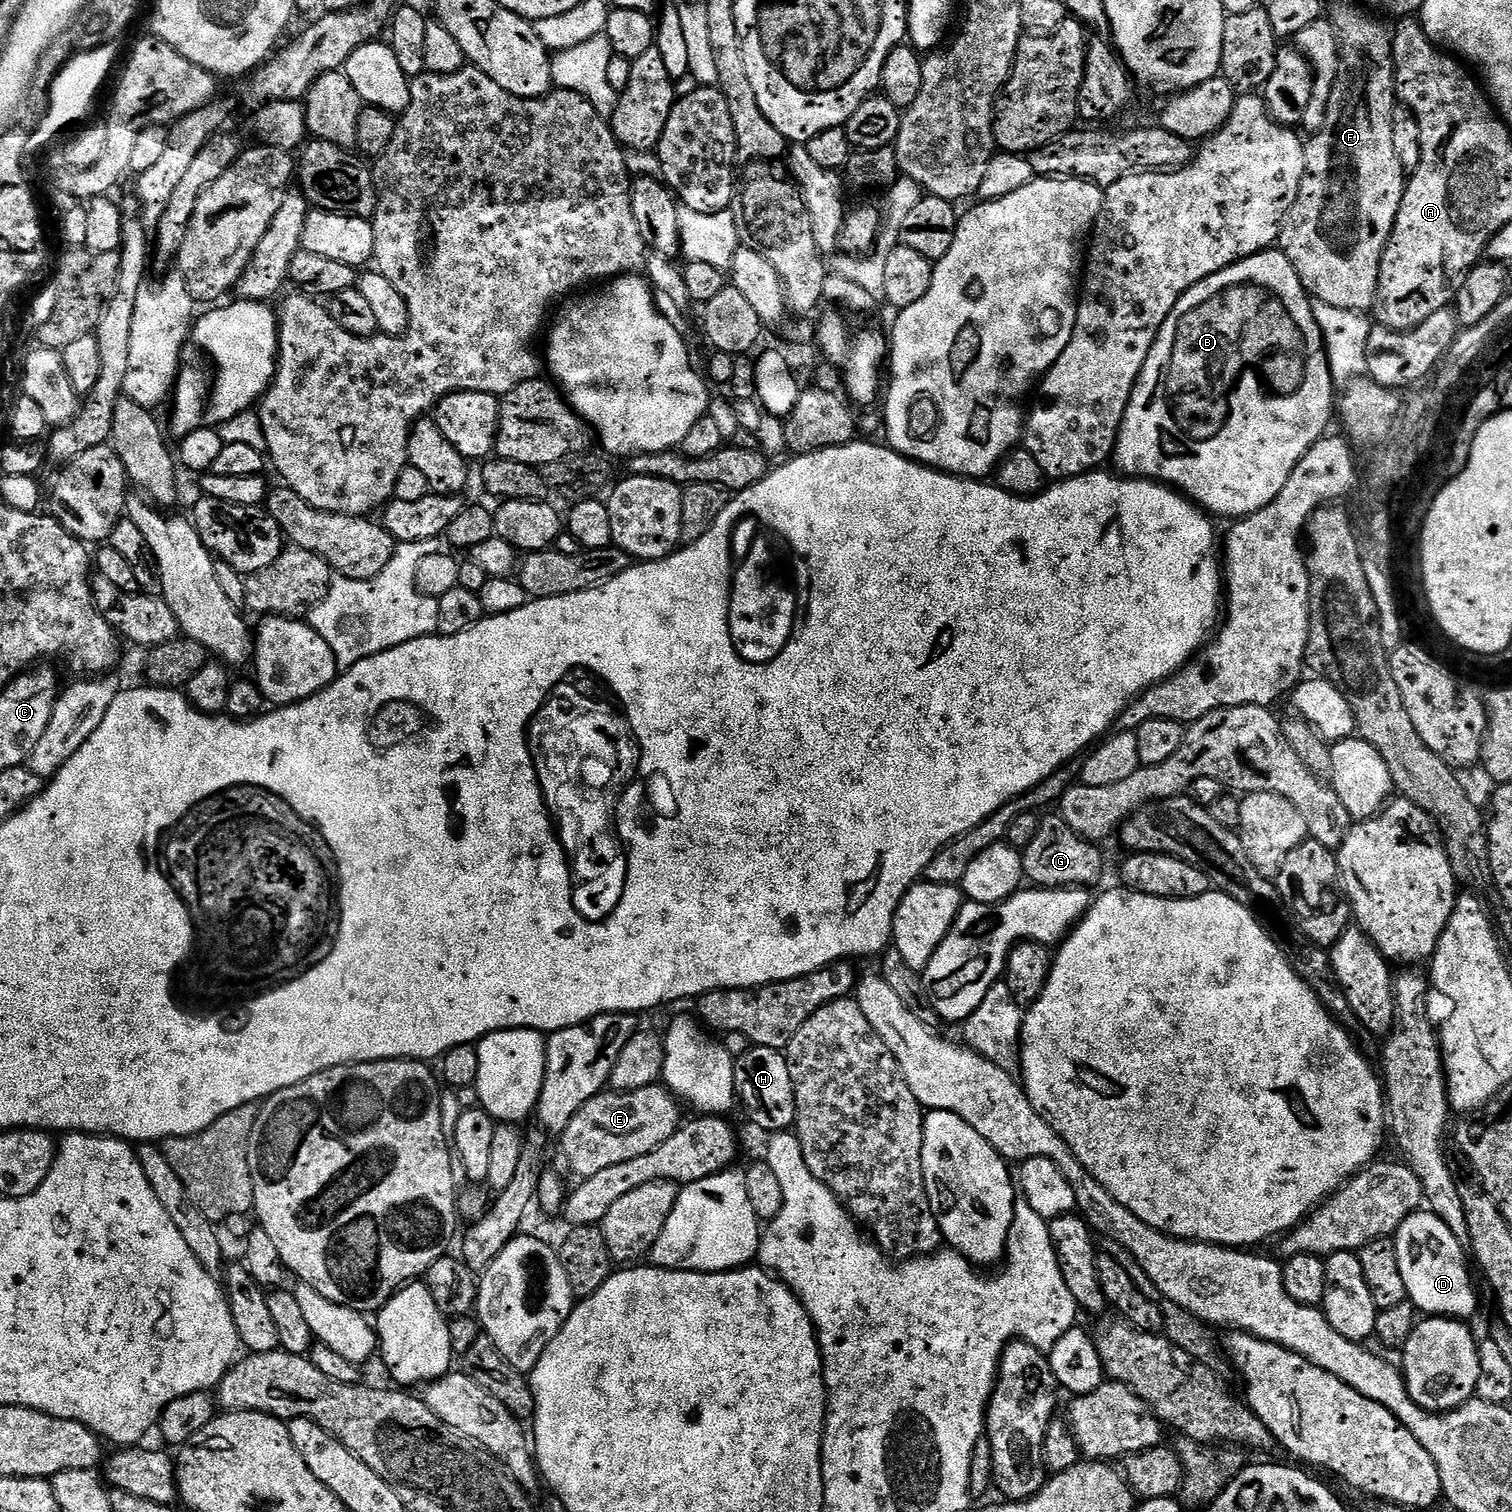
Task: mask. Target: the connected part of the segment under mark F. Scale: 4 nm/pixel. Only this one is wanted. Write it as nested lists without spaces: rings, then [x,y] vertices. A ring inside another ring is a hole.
[[[1336,4],[1333,8],[1331,5],[1330,19],[1332,28],[1336,31],[1336,39],[1340,42],[1340,69],[1336,72],[1336,81],[1330,90],[1324,124],[1317,132],[1313,132],[1307,137],[1304,146],[1306,174],[1300,183],[1298,198],[1294,198],[1294,206],[1290,206],[1283,224],[1280,225],[1280,239],[1278,241],[1279,251],[1284,252],[1286,258],[1290,258],[1290,266],[1294,266],[1294,270],[1298,274],[1302,286],[1308,291],[1309,297],[1329,303],[1330,306],[1336,306],[1341,310],[1350,310],[1363,314],[1367,313],[1376,302],[1382,254],[1386,250],[1388,239],[1394,230],[1394,222],[1398,218],[1398,210],[1402,206],[1404,185],[1406,183],[1404,167],[1402,162],[1398,162],[1398,153],[1394,150],[1394,130],[1390,127],[1390,122],[1394,119],[1394,110],[1398,103],[1396,98],[1396,67],[1392,57],[1392,32],[1389,29],[1384,29],[1383,22],[1375,20],[1371,16],[1373,13],[1371,11],[1368,12],[1363,12],[1362,9],[1355,8],[1352,4]]]

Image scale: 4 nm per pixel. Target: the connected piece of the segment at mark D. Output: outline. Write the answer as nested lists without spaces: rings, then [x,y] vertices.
[[[1427,1210],[1411,1212],[1402,1226],[1398,1226],[1394,1239],[1398,1250],[1398,1267],[1402,1269],[1402,1278],[1406,1281],[1408,1299],[1417,1310],[1428,1316],[1449,1318],[1469,1318],[1475,1314],[1476,1288],[1468,1273],[1465,1245],[1450,1234],[1442,1218]]]

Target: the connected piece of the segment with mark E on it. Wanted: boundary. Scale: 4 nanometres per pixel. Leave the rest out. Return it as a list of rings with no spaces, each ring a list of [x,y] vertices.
[[[659,1083],[629,1092],[599,1092],[570,1118],[570,1126],[566,1126],[563,1136],[559,1137],[558,1144],[569,1170],[576,1178],[587,1178],[610,1166],[618,1166],[618,1162],[630,1162],[630,1158],[658,1150],[666,1138],[680,1129],[680,1107],[681,1101]]]

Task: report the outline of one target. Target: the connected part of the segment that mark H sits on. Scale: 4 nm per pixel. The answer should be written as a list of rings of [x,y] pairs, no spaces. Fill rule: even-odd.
[[[749,1047],[746,1054],[735,1057],[734,1082],[738,1104],[748,1111],[748,1116],[764,1134],[787,1132],[796,1122],[794,1082],[790,1082],[787,1055],[779,1048]]]

